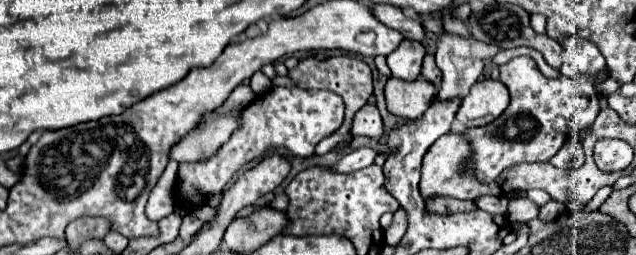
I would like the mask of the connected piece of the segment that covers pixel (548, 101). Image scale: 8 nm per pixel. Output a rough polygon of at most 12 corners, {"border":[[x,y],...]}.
{"border":[[535,60],[499,66],[509,108],[465,132],[475,176],[547,162],[599,114],[609,78],[545,78]]}

